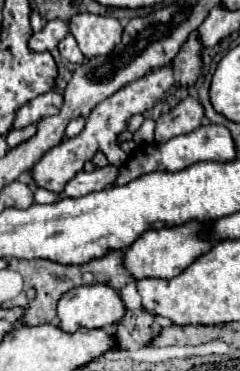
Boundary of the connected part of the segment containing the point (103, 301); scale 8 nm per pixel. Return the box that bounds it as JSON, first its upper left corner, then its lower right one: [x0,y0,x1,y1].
[56,284,124,332]

